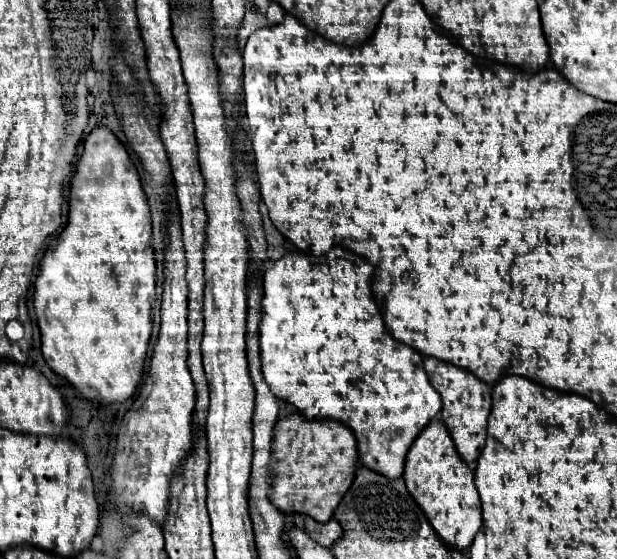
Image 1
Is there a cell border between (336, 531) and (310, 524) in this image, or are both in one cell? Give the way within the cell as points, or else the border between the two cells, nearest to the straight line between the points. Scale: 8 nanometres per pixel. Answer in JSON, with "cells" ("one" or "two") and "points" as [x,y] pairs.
{"cells":"one","points":[[324,528]]}

